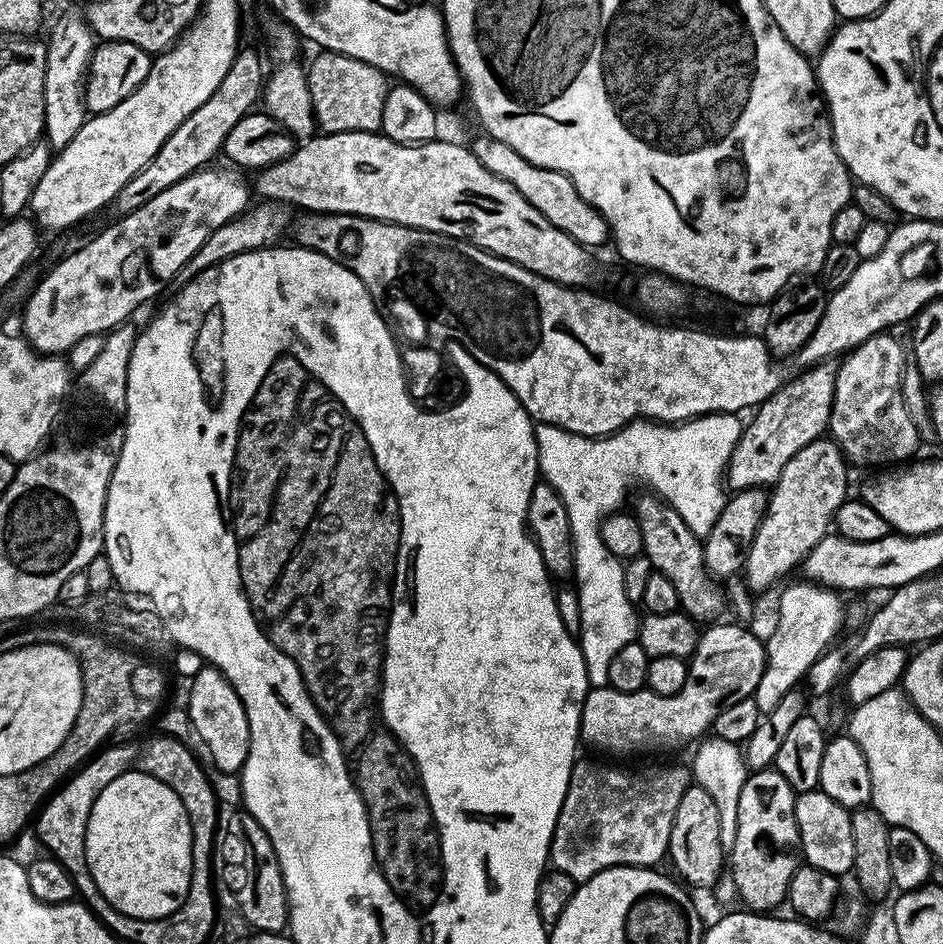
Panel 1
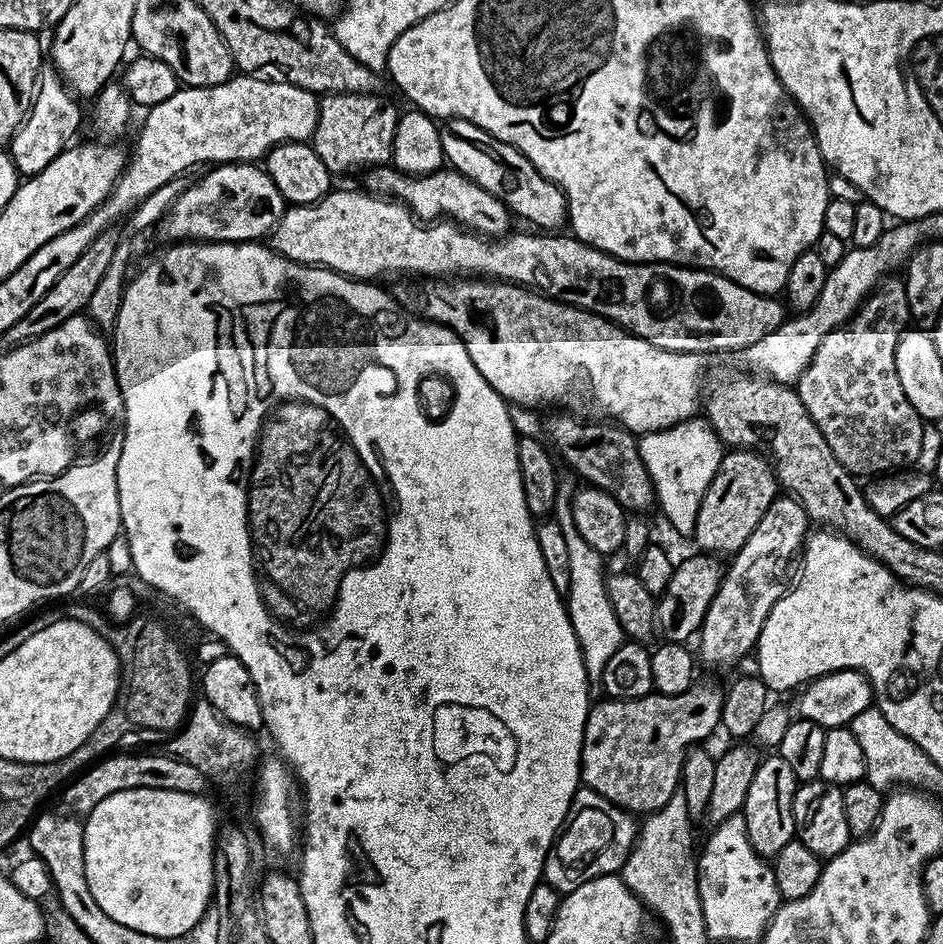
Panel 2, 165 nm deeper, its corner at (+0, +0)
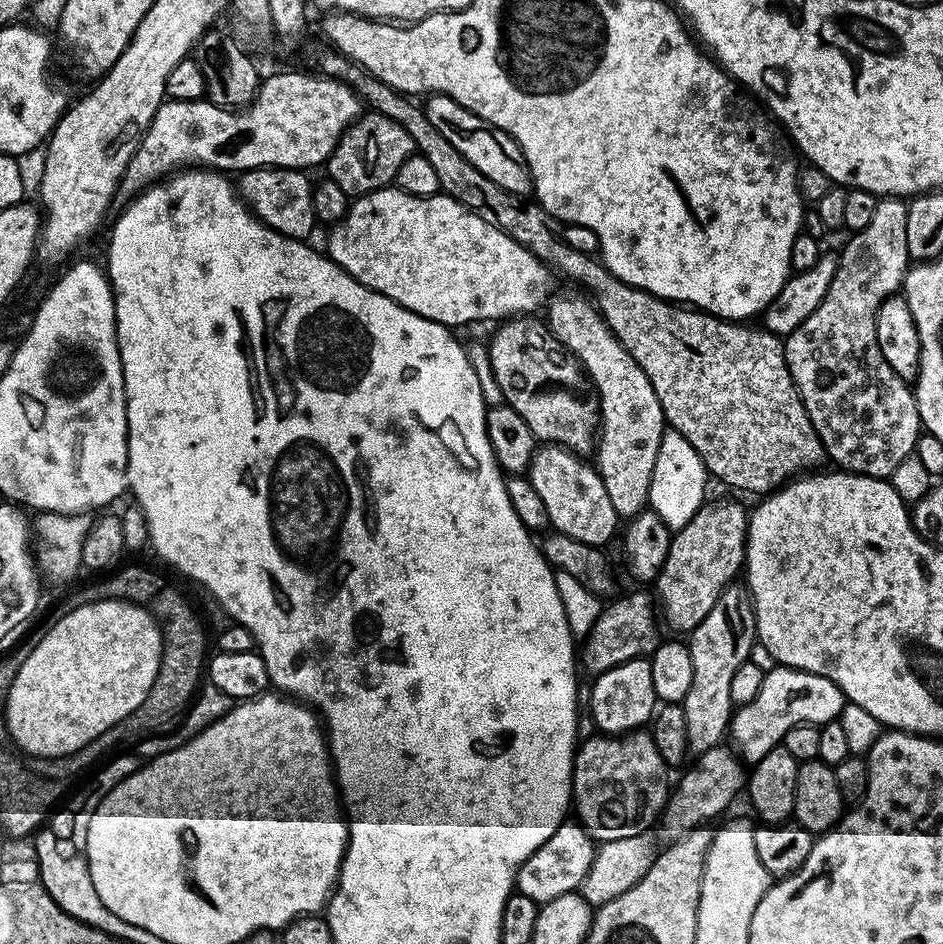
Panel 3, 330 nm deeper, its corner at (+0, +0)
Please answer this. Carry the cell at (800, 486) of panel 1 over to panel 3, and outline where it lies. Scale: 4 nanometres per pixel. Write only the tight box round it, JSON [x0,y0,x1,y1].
[683,582,757,754]

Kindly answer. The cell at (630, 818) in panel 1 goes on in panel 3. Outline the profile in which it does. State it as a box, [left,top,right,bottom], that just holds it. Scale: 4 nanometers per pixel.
[515,823,598,905]

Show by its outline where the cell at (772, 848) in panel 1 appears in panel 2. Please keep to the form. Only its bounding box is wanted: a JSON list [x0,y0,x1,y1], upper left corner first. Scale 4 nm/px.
[742,754,798,858]

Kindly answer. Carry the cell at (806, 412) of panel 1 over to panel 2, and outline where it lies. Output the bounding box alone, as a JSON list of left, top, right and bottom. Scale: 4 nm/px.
[694,448,777,554]

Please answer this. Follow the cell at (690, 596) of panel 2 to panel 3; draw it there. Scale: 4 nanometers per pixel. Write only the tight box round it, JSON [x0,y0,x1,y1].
[582,592,662,674]

